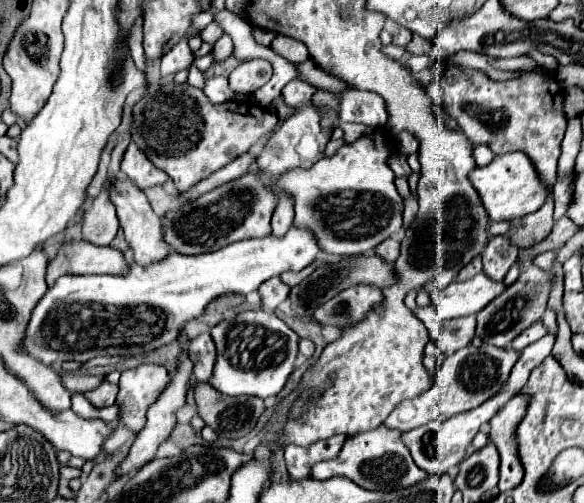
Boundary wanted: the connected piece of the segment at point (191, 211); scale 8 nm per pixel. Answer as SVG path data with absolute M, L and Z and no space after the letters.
M250 171L234 181L228 181L210 193L200 195L194 201L188 201L180 209L168 211L166 217L170 219L170 227L164 233L166 243L182 253L182 255L202 255L218 251L220 247L226 247L228 243L252 239L252 237L266 237L272 233L270 219L274 213L274 207L278 203L278 197L268 191L268 183L264 183L258 173Z

